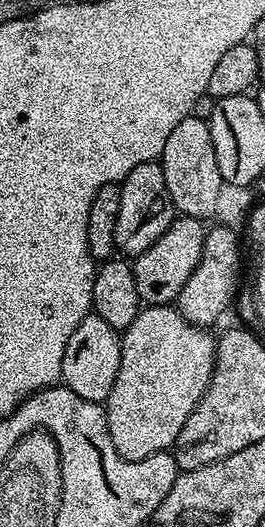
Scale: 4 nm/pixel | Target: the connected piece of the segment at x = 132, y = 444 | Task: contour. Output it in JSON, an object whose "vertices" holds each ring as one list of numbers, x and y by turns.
{"vertices":[[170,304,146,306,139,310,129,328,121,331,120,372,116,372,116,384,112,384,112,392,108,392,104,403,108,432,121,458,135,462,173,447,176,436,180,436,180,428,184,428,184,420,192,416,212,380,216,338,210,333,209,329,184,320,181,312]]}

